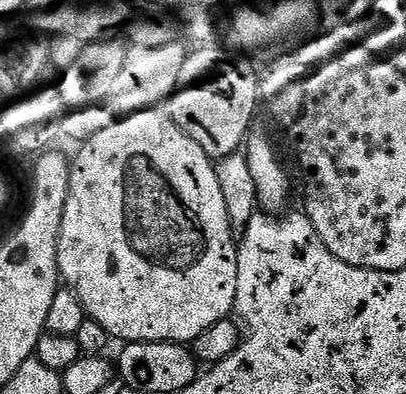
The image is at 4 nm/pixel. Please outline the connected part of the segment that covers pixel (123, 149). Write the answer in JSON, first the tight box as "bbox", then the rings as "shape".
{"bbox":[57,109,239,344],"shape":[[[156,109],[144,110],[142,113],[132,114],[127,118],[117,121],[109,128],[104,128],[103,131],[97,132],[95,136],[91,136],[86,142],[80,143],[78,152],[74,158],[71,158],[69,168],[69,191],[67,192],[67,204],[63,208],[63,220],[59,228],[59,236],[57,237],[57,273],[60,281],[64,283],[68,289],[73,290],[75,296],[81,302],[85,309],[86,315],[94,322],[99,324],[107,333],[110,339],[116,340],[118,343],[128,344],[130,342],[176,342],[178,344],[191,344],[199,336],[203,336],[203,332],[207,332],[207,328],[211,328],[211,324],[219,324],[226,321],[234,313],[233,305],[235,304],[235,296],[239,288],[239,264],[237,263],[237,247],[238,239],[233,238],[235,227],[233,220],[228,218],[226,201],[223,200],[222,189],[219,188],[219,179],[216,176],[216,165],[214,159],[205,155],[203,148],[199,148],[199,144],[195,144],[195,140],[191,140],[184,132],[175,125],[164,113],[159,113]]]}

